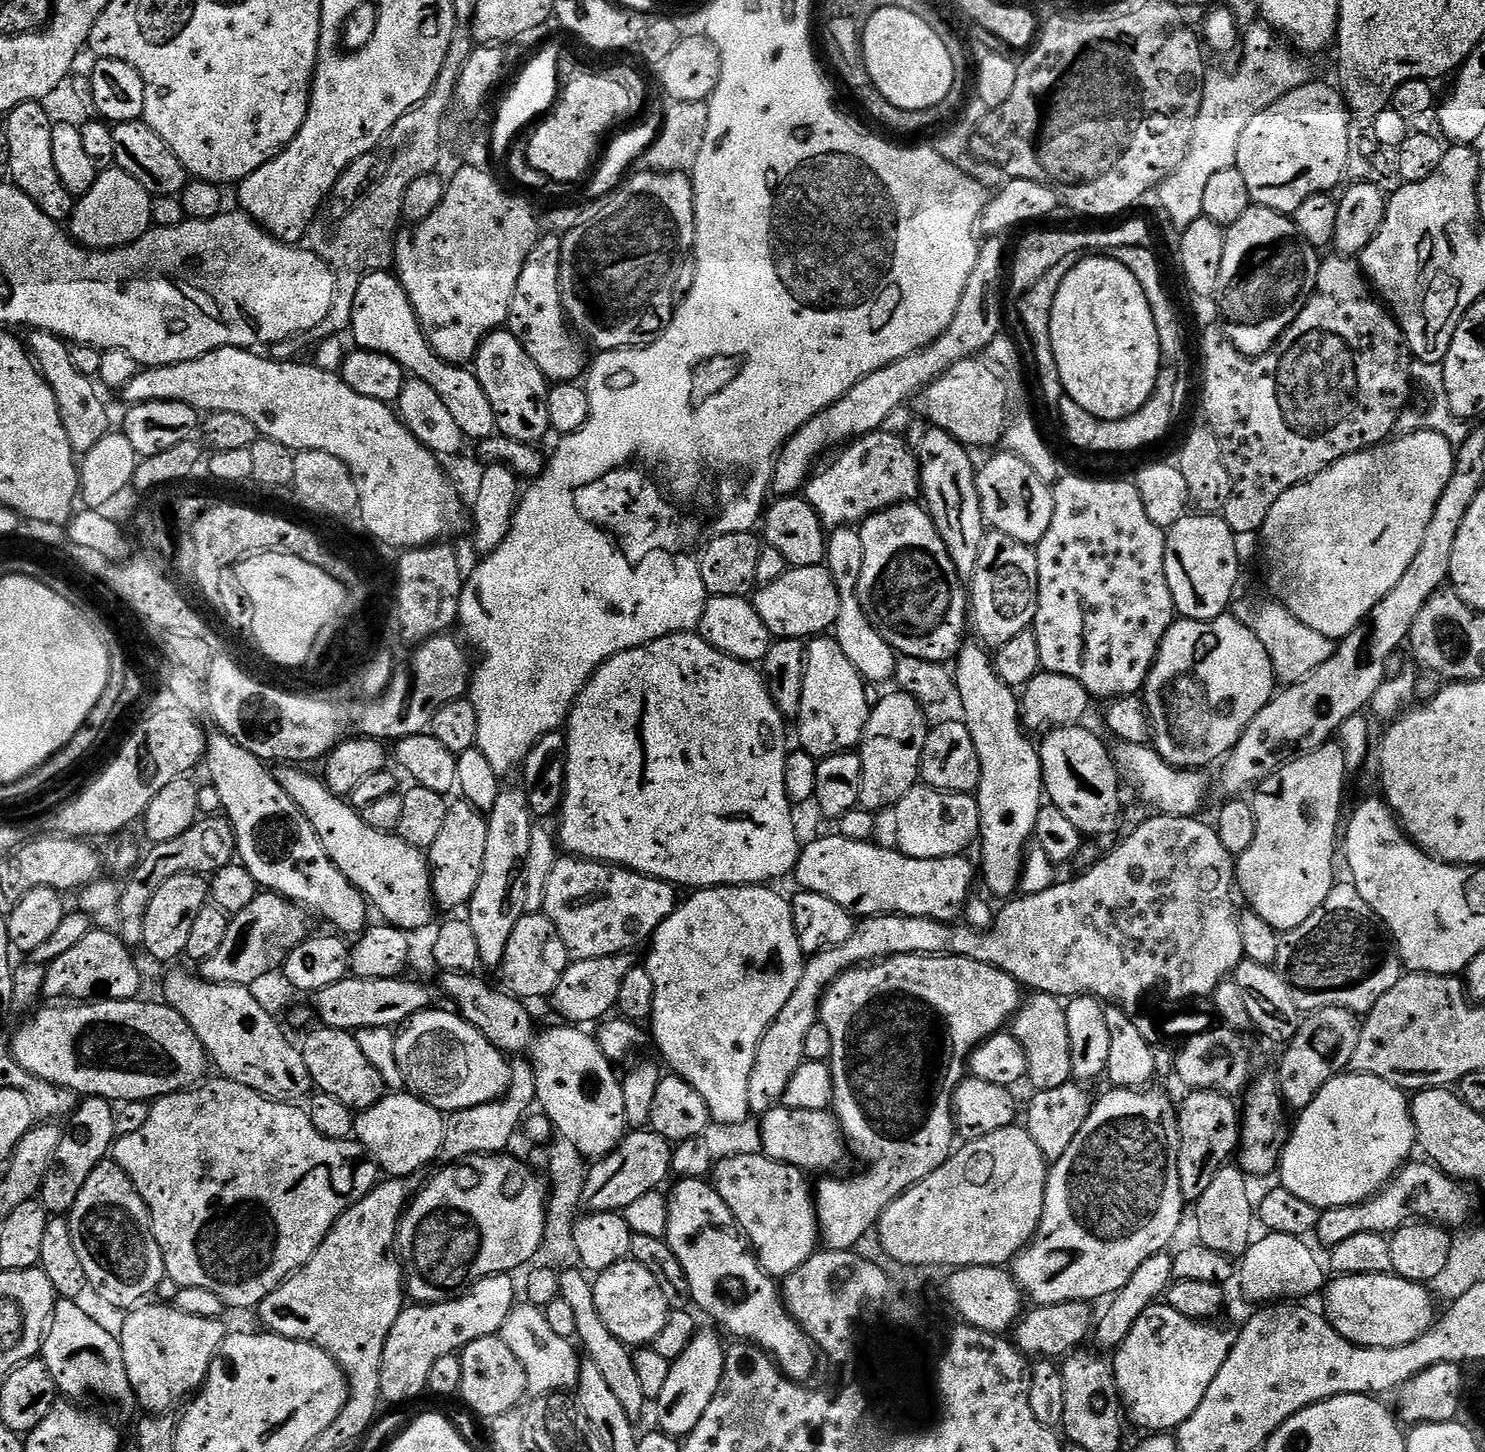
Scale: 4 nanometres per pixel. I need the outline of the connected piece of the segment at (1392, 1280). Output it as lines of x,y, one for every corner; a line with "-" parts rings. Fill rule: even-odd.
1395,1274
1383,1276
1336,1276
1335,1279
1323,1289
1324,1308
1323,1315
1351,1344
1357,1344
1363,1348
1393,1348
1414,1342
1422,1333
1432,1327
1438,1316
1438,1308
1432,1305
1433,1293
1425,1285
1415,1284
1409,1280
1403,1280

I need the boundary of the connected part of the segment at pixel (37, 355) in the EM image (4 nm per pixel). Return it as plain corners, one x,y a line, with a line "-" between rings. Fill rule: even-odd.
35,330
27,334
28,355
46,378
50,390
54,390
54,398
58,402
58,418
62,426
66,426
66,438
70,438
72,451
83,454
94,450
94,446
98,446
98,442
102,442
102,438
106,438
110,431
108,408
100,397
101,389
94,383
93,377
81,374
74,367
74,361
70,358
70,347
59,336

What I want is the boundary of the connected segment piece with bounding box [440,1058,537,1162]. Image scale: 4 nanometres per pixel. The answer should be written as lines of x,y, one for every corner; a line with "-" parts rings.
524,1058
511,1061
512,1081
503,1096
485,1104
451,1113
444,1121
444,1145
440,1156
448,1162
465,1160
467,1156
491,1156
509,1151
508,1143
521,1131
531,1104
537,1103
536,1076
531,1063

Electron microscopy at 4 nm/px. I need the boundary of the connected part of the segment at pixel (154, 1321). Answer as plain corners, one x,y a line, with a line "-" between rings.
144,1302
139,1306
131,1309
127,1313
128,1316
124,1320
124,1325
118,1328
118,1339
122,1346
122,1358
126,1362
126,1374
130,1378
130,1386
132,1387
132,1394
135,1403
140,1403
144,1407
143,1411
148,1414
164,1414
179,1402
180,1399
191,1397
199,1388
204,1385
204,1379
208,1376
208,1371
212,1365
212,1360
216,1356
216,1352
220,1349
220,1343
224,1341
226,1335
226,1329
220,1325
219,1319
211,1320
210,1318
202,1318
201,1316
195,1316
194,1314
186,1314
181,1308
173,1306
171,1303
159,1303
159,1302

